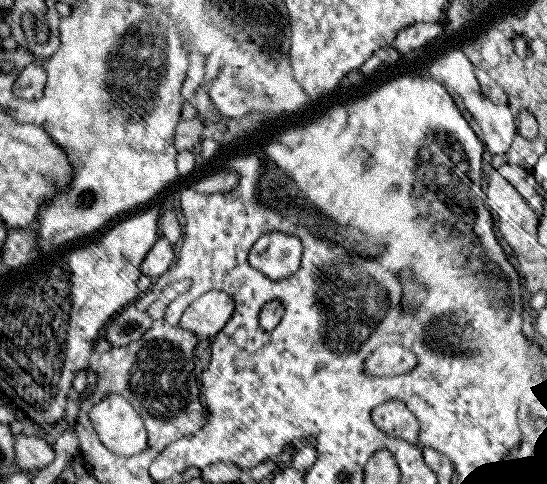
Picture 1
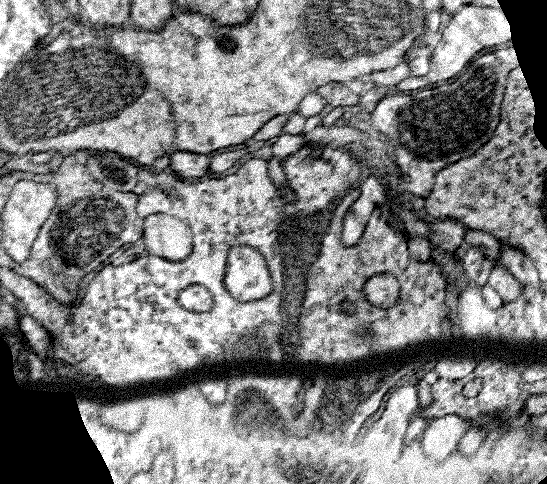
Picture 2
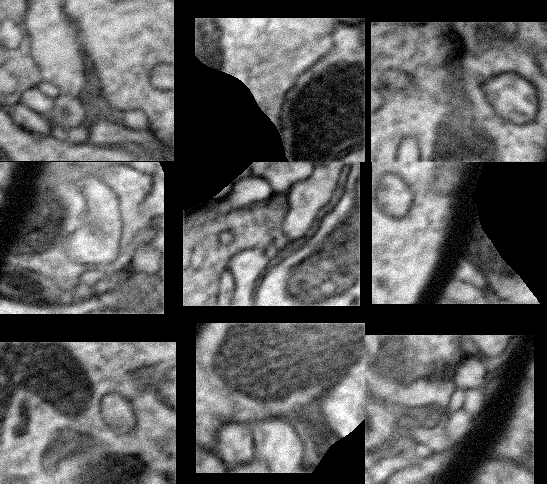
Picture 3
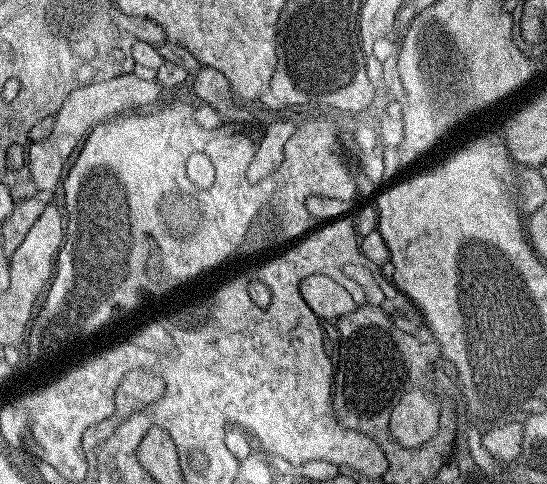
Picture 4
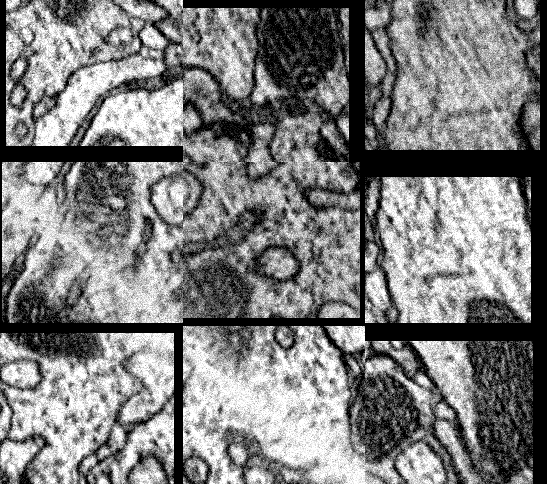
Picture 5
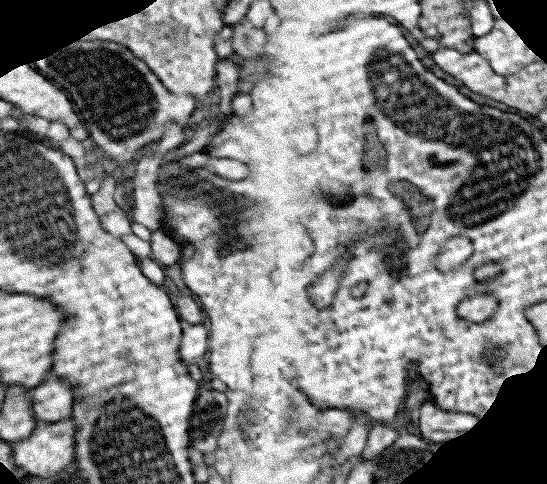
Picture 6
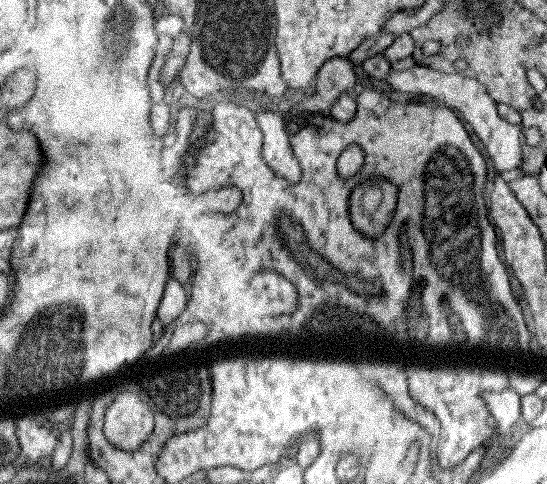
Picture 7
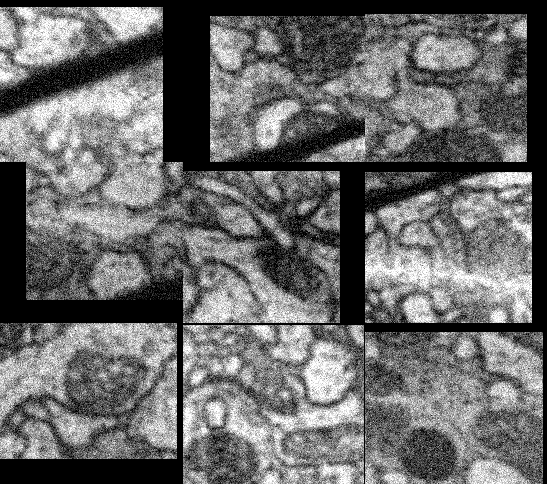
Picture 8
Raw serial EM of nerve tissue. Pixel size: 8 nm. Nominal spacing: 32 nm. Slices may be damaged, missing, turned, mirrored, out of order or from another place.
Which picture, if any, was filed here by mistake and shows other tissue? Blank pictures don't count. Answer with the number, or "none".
8

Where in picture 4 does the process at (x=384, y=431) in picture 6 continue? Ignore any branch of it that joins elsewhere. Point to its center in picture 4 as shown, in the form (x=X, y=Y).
(x=323, y=471)

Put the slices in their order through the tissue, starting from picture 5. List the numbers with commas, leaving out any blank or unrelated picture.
5, 7, 4, 1, 2, 3, 6

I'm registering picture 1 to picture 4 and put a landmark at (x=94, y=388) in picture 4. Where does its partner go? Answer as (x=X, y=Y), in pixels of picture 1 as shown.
(x=438, y=419)

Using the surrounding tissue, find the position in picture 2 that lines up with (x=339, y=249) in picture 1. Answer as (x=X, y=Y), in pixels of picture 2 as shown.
(x=281, y=334)

